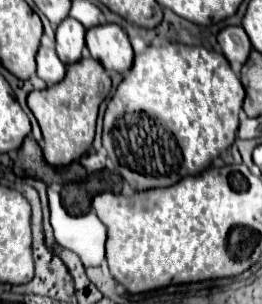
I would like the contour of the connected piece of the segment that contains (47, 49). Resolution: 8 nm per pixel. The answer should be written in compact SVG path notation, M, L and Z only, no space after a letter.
M48 25L44 31L44 37L42 37L42 45L40 45L36 61L38 61L38 77L44 79L48 85L60 83L64 79L66 69L54 51L54 35Z

